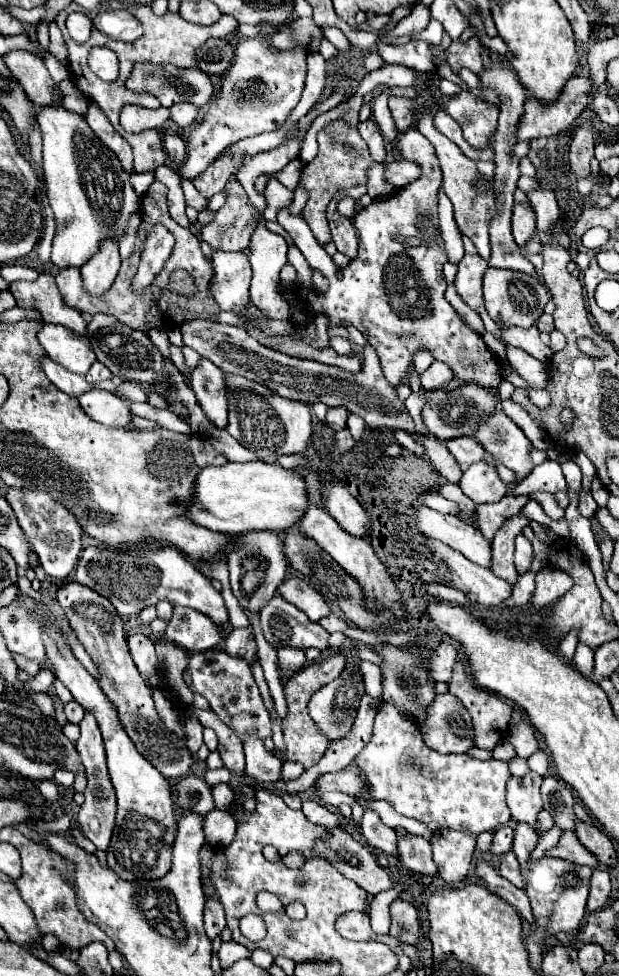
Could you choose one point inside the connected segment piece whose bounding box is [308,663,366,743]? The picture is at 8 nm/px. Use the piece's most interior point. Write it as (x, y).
(333, 707)

